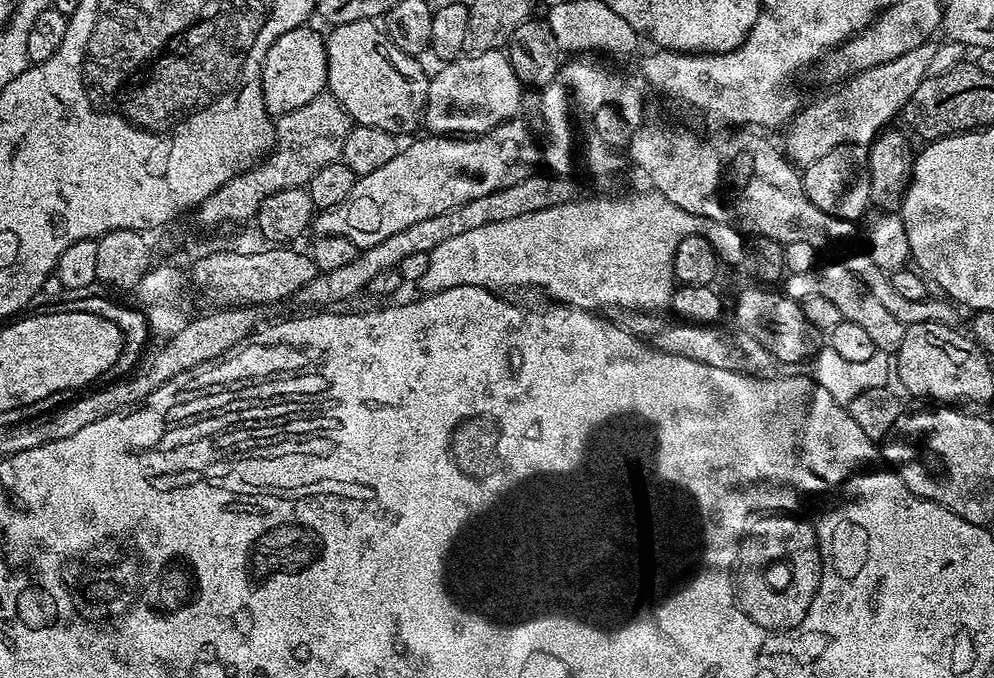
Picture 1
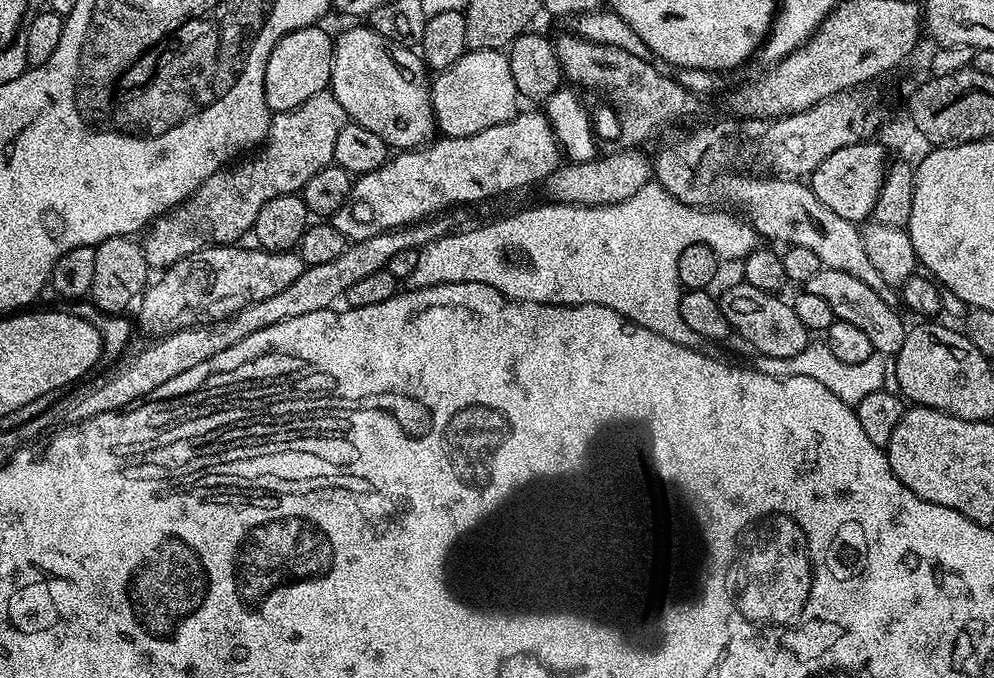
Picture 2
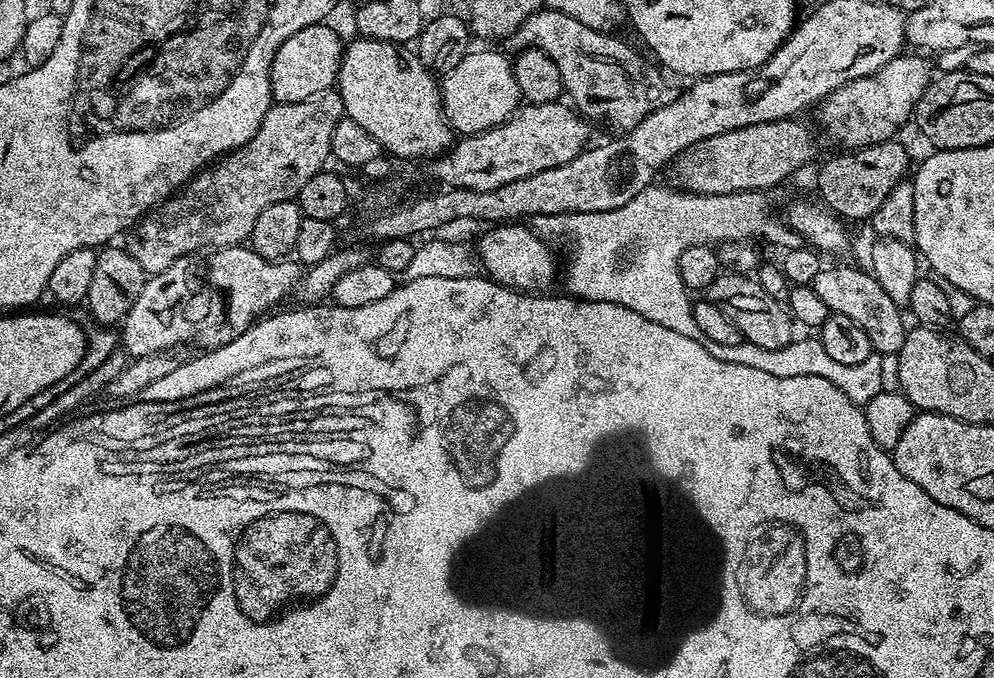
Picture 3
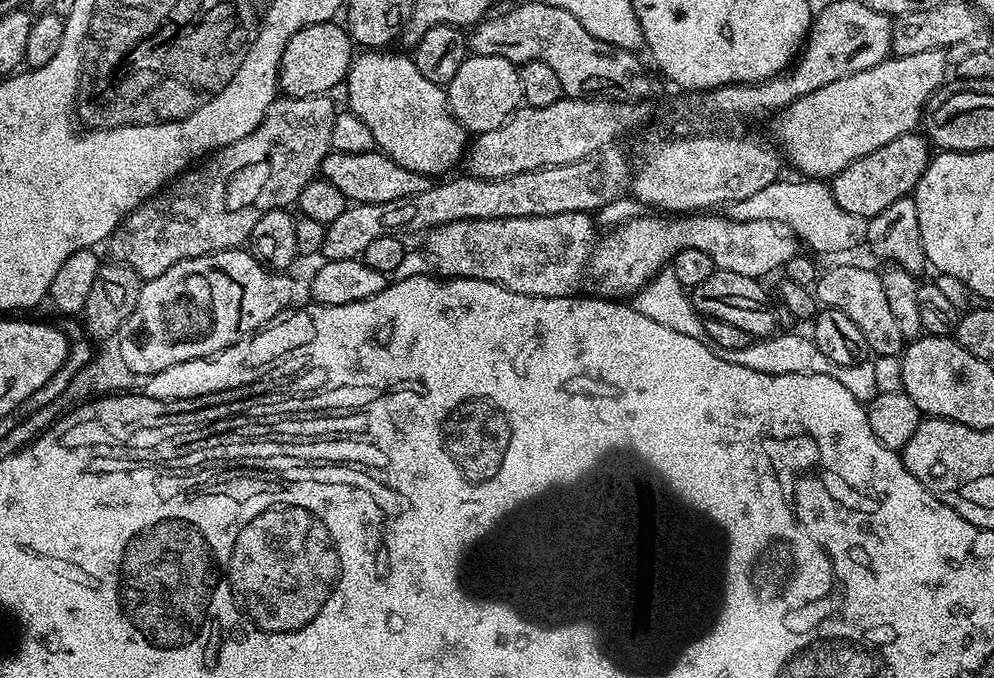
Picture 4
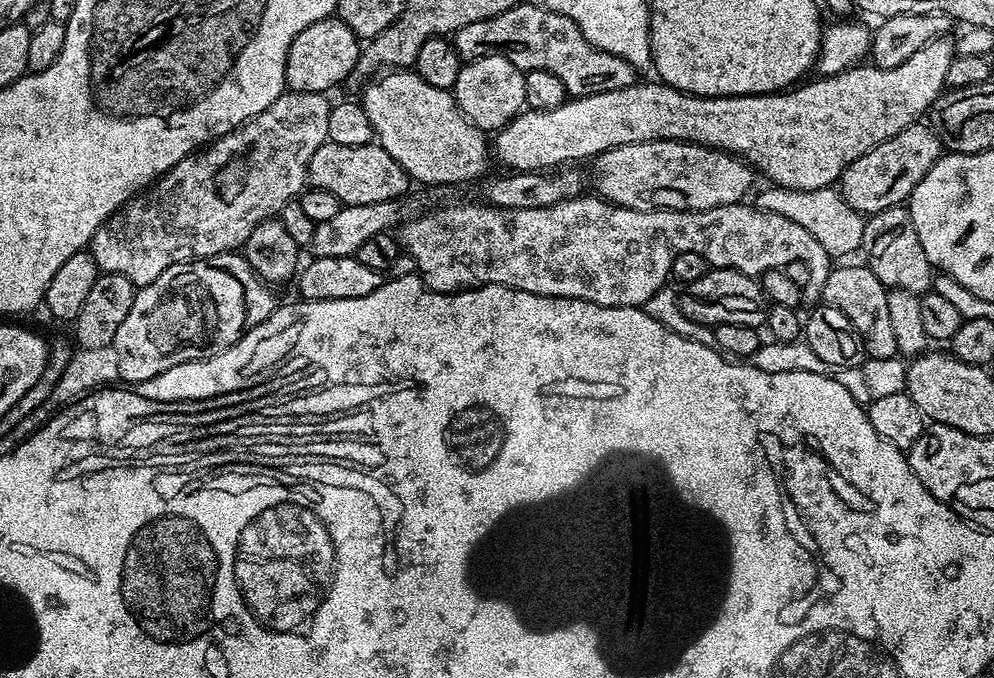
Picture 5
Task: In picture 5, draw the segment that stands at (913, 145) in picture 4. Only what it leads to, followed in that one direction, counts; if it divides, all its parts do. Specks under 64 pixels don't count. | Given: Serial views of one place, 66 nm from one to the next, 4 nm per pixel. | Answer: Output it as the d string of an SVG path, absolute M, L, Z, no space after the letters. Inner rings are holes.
M924 122L911 124L906 130L894 134L894 138L874 146L866 154L862 154L862 158L850 162L850 166L846 166L846 170L840 175L838 191L846 203L861 214L881 212L887 208L903 205L918 186L918 182L922 182L922 178L926 178L928 171L939 162L941 155L942 141L939 131L932 126L927 128Z

